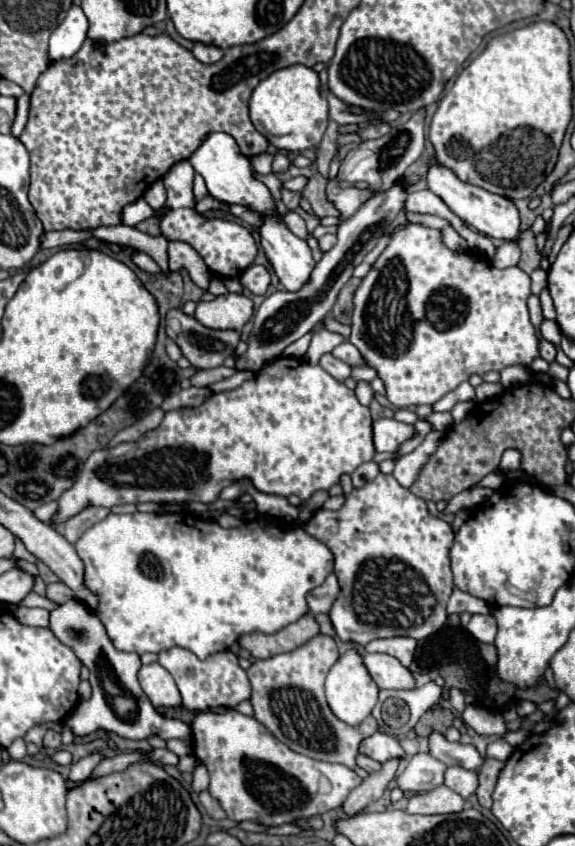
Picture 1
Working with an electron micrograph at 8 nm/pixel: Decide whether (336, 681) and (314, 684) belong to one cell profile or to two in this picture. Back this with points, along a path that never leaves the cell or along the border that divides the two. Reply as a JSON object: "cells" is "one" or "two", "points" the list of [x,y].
{"cells":"two","points":[[340,655],[338,661],[332,665],[325,680],[326,701],[332,713],[340,721],[350,725],[350,727],[358,727],[372,714]]}

